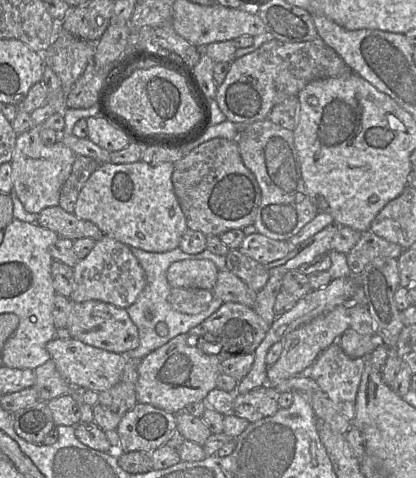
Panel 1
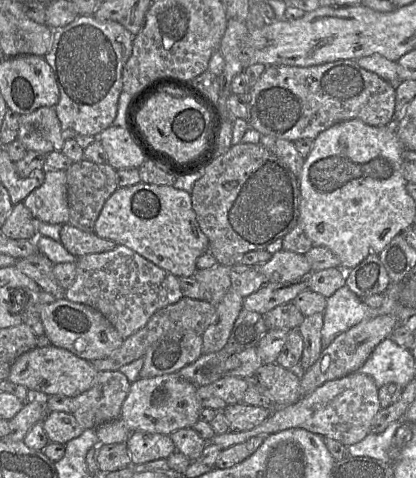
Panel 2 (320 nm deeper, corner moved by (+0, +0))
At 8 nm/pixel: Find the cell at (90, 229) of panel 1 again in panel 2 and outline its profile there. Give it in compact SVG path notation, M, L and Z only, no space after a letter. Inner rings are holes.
M70 223L62 225L60 243L75 257L108 252L117 245L112 240L100 238L94 232L82 231Z

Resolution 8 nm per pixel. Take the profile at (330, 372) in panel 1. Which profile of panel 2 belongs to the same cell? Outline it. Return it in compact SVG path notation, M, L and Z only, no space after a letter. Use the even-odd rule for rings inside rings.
M357 371L325 382L314 392L300 398L294 404L276 407L264 422L250 430L241 432L229 430L224 434L216 434L207 443L213 443L221 449L226 449L245 442L251 437L268 436L290 428L302 428L349 446L360 442L371 432L373 419L380 409L378 387L374 380Z

